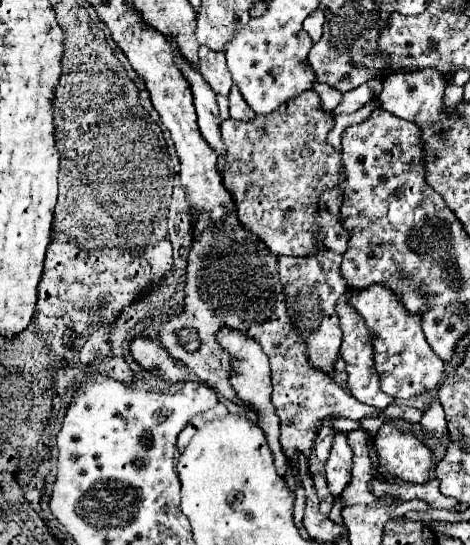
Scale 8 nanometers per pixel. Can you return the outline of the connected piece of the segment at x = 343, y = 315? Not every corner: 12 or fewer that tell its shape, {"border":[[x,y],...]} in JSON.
{"border":[[336,302],[344,332],[348,390],[368,406],[384,410],[394,398],[382,392],[374,368],[372,332],[350,306]]}

